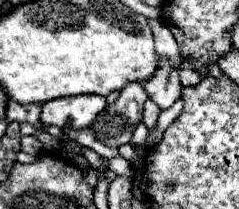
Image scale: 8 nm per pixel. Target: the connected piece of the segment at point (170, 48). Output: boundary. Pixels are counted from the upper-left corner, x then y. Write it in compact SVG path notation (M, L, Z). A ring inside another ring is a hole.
M148 19L148 27L154 33L154 41L156 41L156 51L158 55L168 55L170 59L174 59L176 63L180 61L180 51L178 51L178 43L174 41L172 33L168 31L164 19Z

